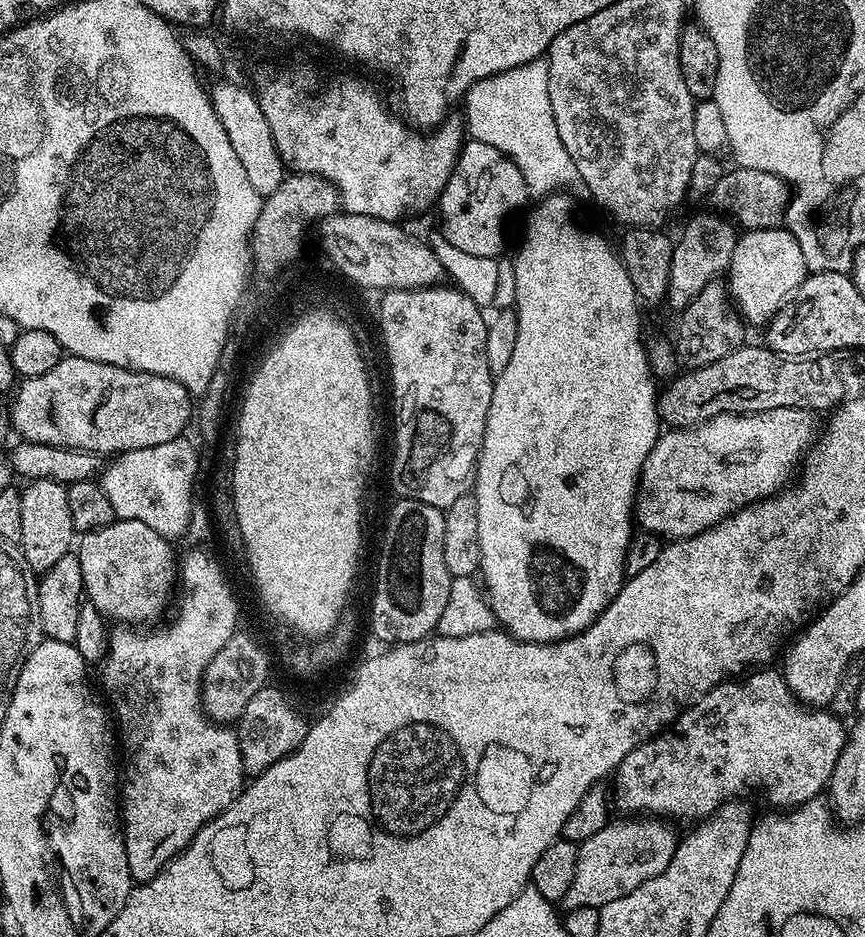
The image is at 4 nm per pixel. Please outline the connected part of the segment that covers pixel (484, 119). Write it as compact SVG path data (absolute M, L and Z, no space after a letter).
M547 59L531 60L522 66L514 66L514 70L499 72L478 81L469 92L464 93L463 108L462 120L466 125L467 135L478 142L486 142L486 146L494 146L494 150L502 150L502 154L512 159L526 182L529 197L551 196L561 190L568 190L572 183L575 185L579 181L578 170L570 154L566 154L562 138L558 138L558 126L554 122L554 110L550 106Z

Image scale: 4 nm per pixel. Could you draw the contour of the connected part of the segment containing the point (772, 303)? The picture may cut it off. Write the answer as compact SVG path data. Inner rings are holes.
M784 226L745 231L736 241L734 258L730 258L727 271L726 287L736 311L749 325L759 326L767 325L809 275L798 238Z

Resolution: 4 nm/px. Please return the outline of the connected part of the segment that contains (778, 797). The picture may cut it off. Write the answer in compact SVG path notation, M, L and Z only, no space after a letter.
M756 670L751 674L745 675L743 678L733 678L724 681L723 684L714 686L702 698L698 698L698 702L694 702L681 712L680 717L672 724L667 725L664 731L657 736L653 736L651 740L644 744L639 744L634 750L630 750L630 754L626 754L626 758L622 758L622 762L614 773L616 779L616 800L614 796L614 804L621 808L624 814L647 814L649 817L656 818L673 818L672 816L681 816L684 820L692 820L691 822L700 822L712 815L721 804L742 796L742 792L747 788L764 788L764 792L768 795L768 800L772 804L777 804L777 809L784 810L789 806L795 805L797 802L803 801L811 792L827 789L829 780L832 779L832 771L838 762L840 751L844 749L846 743L846 724L841 717L833 716L831 711L825 710L823 707L803 706L798 700L794 699L788 690L788 684L785 682L783 675L779 671L764 672L768 670Z

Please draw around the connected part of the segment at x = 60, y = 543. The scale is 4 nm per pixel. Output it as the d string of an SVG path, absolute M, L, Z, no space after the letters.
M59 479L33 480L20 493L22 498L22 538L19 546L26 562L33 572L43 574L58 562L58 558L69 555L74 548L74 529L70 522L70 502L68 501L68 489Z

